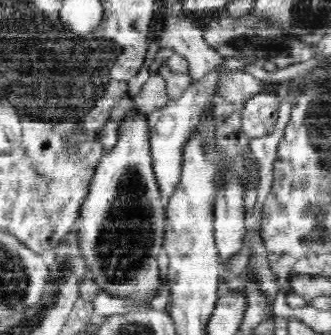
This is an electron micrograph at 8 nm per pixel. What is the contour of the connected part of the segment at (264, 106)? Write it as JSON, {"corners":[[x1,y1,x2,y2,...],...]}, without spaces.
{"corners":[[269,91,256,94,246,101,242,118,243,132,253,138,273,132,279,120,279,104,279,94]]}

